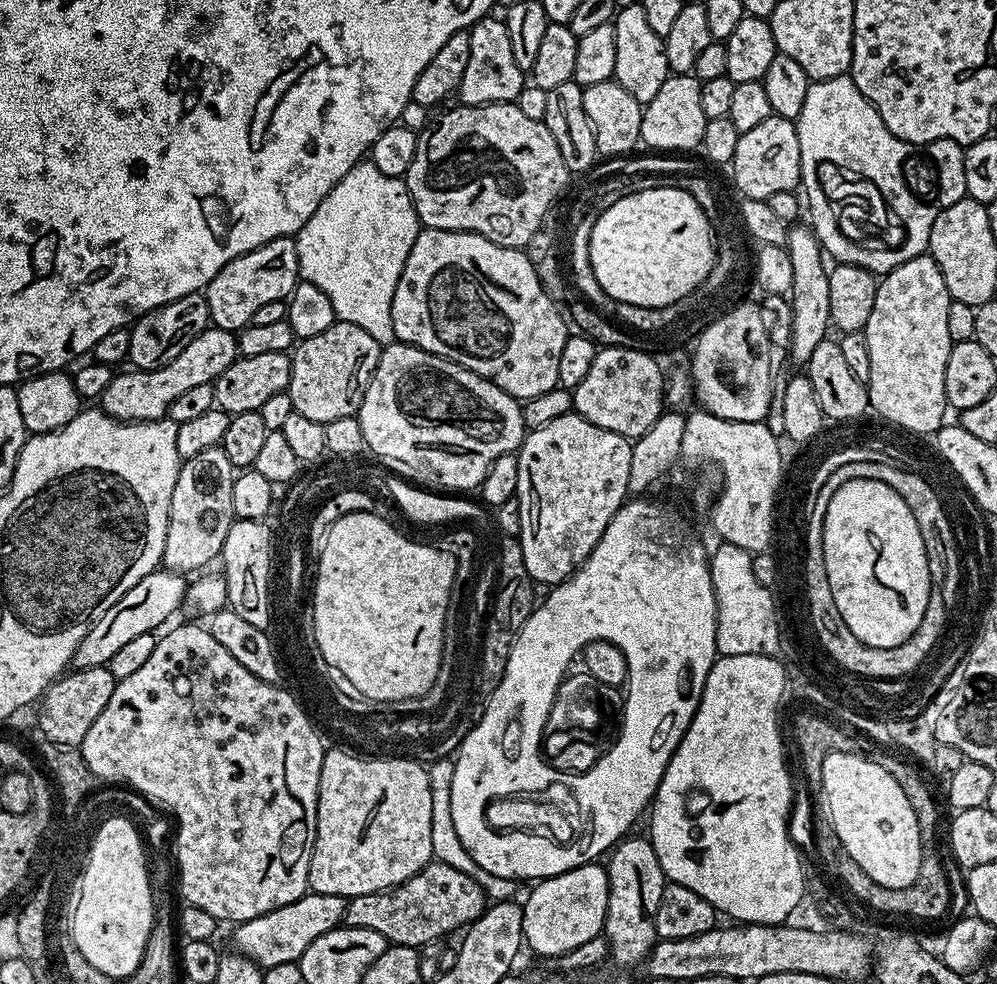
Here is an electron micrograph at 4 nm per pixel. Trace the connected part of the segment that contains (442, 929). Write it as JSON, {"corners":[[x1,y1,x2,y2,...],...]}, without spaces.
{"corners":[[430,862,418,874,411,876,406,882,396,884,393,888,384,888,374,894,358,894,348,900,342,921,345,928,358,930,374,930,388,940,389,945,401,944,417,950,423,949,425,944,435,944,443,941,443,936,451,932,459,933,467,929,482,915,486,907,486,893,476,876,466,874,462,870,454,870,454,866,446,866,439,862]]}

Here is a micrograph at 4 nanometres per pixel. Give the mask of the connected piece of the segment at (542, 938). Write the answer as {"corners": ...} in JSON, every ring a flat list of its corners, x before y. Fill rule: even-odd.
{"corners":[[593,862,591,864,583,864,577,868,571,868,562,874,550,876,539,881,539,883,537,883,533,888,536,889,529,894,528,901,523,901,522,904,524,909,524,913,522,914,522,930,524,931,524,944,527,945,527,947,532,947,538,955,550,956,550,958,557,958,566,955,567,952,573,951,575,947,581,946,584,942,588,942,590,938,594,938,596,935,603,933,604,919,606,918,606,910,608,909,608,873,603,863]]}

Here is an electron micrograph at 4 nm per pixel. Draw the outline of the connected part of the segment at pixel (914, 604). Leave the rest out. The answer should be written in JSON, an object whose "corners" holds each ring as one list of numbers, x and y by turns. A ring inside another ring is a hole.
{"corners":[[855,480,846,482,846,486,838,486,834,498,830,498,830,506,826,506,822,554,826,558,826,574,830,577,830,590,834,594,834,602,838,605,838,614,842,614,842,622,848,627,848,632,854,634,854,638,858,638,868,648,893,648,906,642,906,638,910,638,910,634,918,630,918,622,922,622,922,614,926,614,928,596,934,591,932,575,926,562,926,546,922,542,922,530,918,530,918,522,914,522,910,506,906,506,906,502,902,502,902,498,898,498,898,494,894,494,894,490,886,486,886,482]]}

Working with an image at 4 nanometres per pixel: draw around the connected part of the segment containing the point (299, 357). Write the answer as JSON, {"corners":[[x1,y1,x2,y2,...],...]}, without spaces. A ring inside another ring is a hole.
{"corners":[[343,322,332,324,330,330,322,334,314,334,314,338,299,341,290,352,292,369,290,370,290,382,286,389,290,394,292,411,323,425,334,422,334,418,356,416,362,406,366,386,376,369,381,347,377,340,370,338,370,334,366,334,366,330]]}

